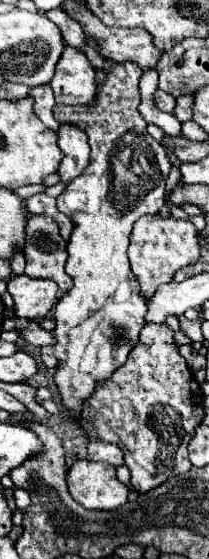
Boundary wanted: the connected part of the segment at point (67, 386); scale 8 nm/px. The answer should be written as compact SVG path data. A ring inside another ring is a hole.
M118 62L106 72L104 82L98 86L96 104L54 106L54 118L58 122L72 122L74 126L84 130L92 150L86 174L78 176L78 180L72 180L66 186L66 190L56 198L58 212L66 214L74 224L68 240L68 262L66 262L66 272L72 276L74 286L56 304L54 314L56 328L52 332L56 344L42 348L42 354L52 354L58 358L54 384L60 392L64 410L70 414L74 422L80 420L82 404L94 394L96 386L108 380L112 372L126 362L130 348L138 344L140 330L144 328L146 300L142 300L140 296L138 280L130 270L126 250L130 246L130 232L134 222L146 214L158 214L160 208L164 206L164 190L170 172L170 160L162 144L156 142L146 132L148 122L138 112L140 104L138 82L142 74L144 72L136 62Z

